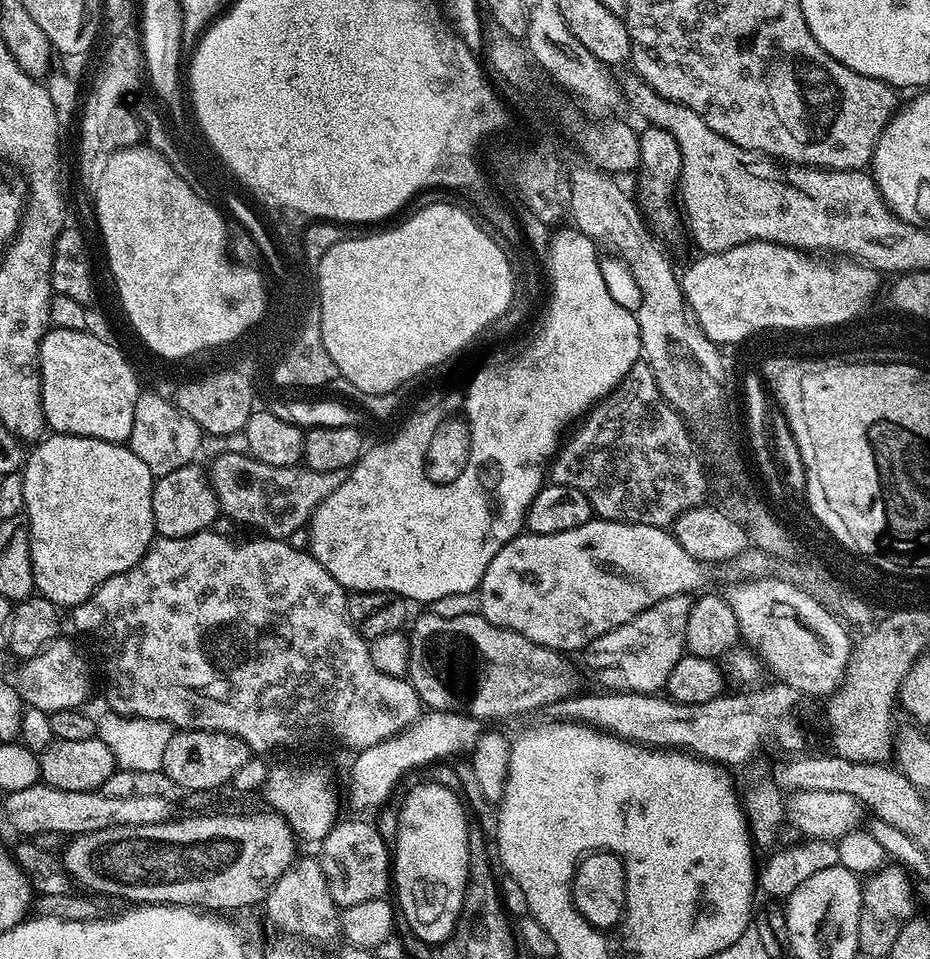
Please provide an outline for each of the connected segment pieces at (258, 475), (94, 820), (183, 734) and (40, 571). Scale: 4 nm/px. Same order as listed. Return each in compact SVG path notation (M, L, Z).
M226 453L213 459L210 479L216 490L221 513L240 524L257 528L257 533L268 538L292 538L300 527L311 521L317 506L342 482L346 482L348 469L319 472L305 466L266 466L266 462L256 460L250 454Z
M38 782L34 786L26 786L26 790L14 790L7 793L4 799L4 812L8 815L8 820L12 823L12 828L16 832L28 838L35 838L38 834L53 832L61 838L71 838L81 836L94 830L106 830L114 826L154 826L155 824L165 824L173 819L173 801L166 798L139 797L139 798L110 798L103 790L94 792L79 792L78 790L58 790L54 786Z
M173 731L166 754L162 754L162 770L178 786L189 793L208 792L211 788L231 785L234 774L250 759L246 742L225 732Z
M48 434L35 445L36 449L29 451L26 463L22 469L24 474L24 509L28 518L28 533L32 536L30 542L30 558L34 570L35 591L46 597L50 603L64 610L71 610L77 604L94 594L94 590L102 582L114 578L114 574L129 572L137 562L148 552L153 540L157 539L158 533L154 522L154 506L152 505L152 485L154 477L150 466L138 458L132 449L123 443L111 444L98 438L86 438L85 436L65 436L63 434Z

